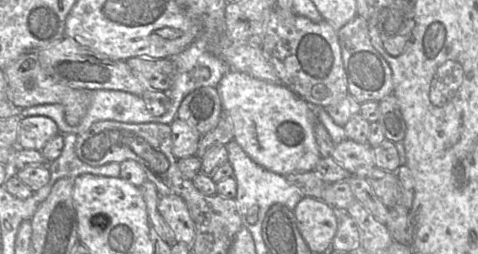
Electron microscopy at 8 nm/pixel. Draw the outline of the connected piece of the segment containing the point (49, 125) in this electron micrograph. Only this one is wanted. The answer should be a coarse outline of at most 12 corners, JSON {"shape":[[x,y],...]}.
{"shape":[[23,117],[16,146],[40,151],[58,134],[48,117]]}

